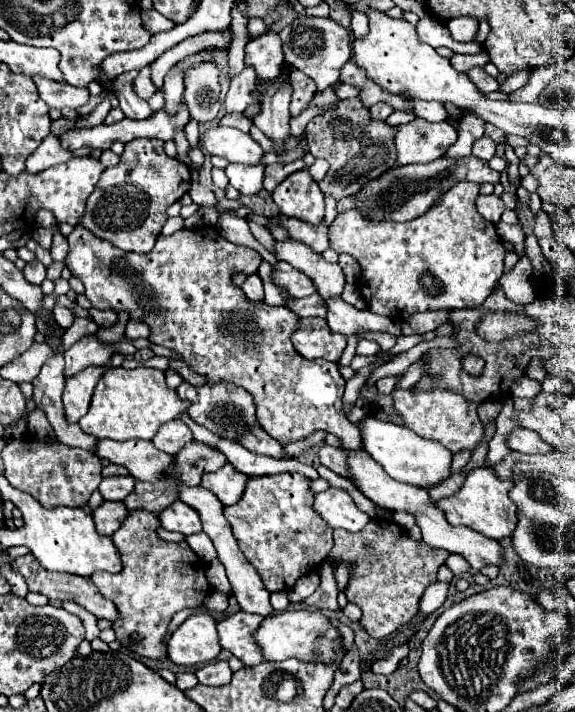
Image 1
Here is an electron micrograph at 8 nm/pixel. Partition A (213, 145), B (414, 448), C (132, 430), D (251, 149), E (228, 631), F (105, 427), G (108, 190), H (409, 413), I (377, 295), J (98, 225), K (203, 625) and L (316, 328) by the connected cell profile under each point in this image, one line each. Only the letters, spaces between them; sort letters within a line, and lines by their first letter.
A D
B
C F
E
G J
H
I
K
L

